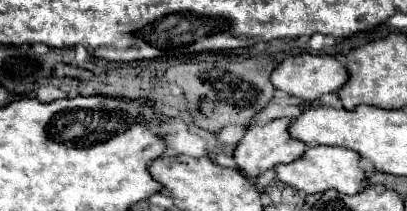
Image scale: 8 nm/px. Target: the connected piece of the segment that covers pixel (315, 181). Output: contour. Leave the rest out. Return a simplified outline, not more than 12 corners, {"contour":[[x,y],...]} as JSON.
{"contour":[[308,147],[274,167],[306,195],[336,189],[356,195],[366,183],[360,155],[344,147]]}

